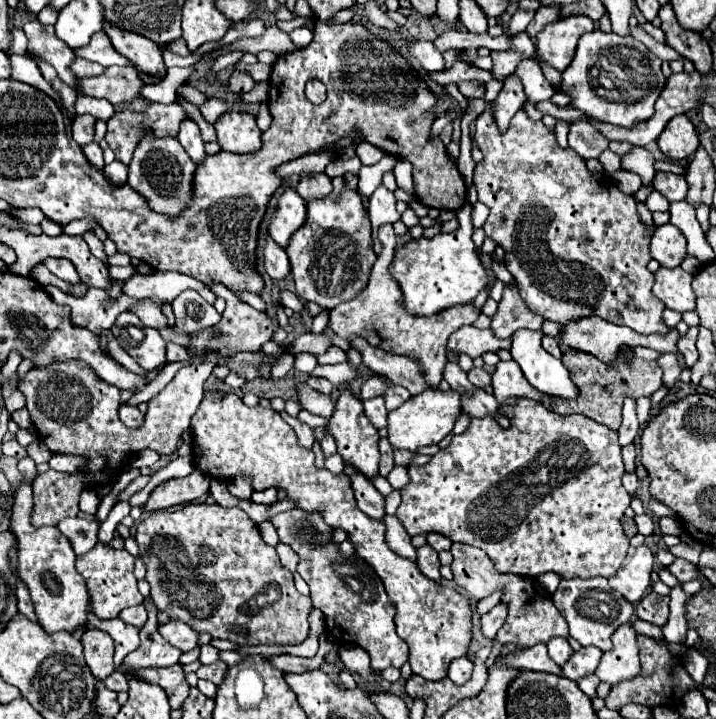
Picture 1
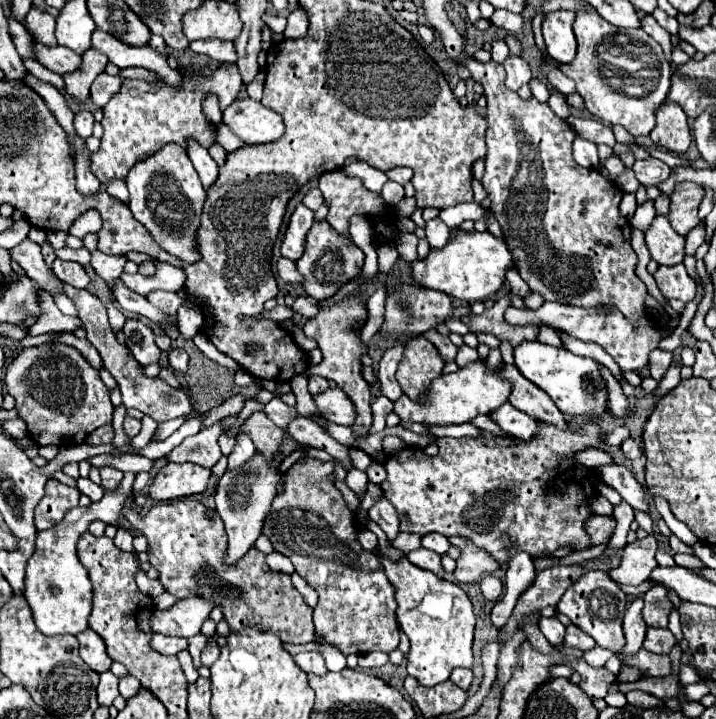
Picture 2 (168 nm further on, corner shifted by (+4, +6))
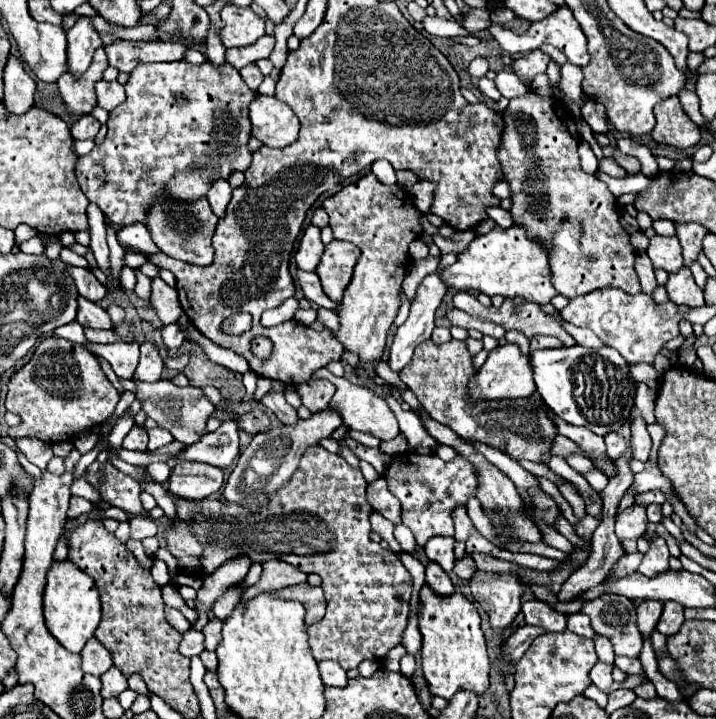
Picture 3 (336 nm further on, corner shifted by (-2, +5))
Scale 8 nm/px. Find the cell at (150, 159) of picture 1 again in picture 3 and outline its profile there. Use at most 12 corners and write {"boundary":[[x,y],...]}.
{"boundary":[[207,198],[153,202],[159,250],[207,266],[219,218]]}

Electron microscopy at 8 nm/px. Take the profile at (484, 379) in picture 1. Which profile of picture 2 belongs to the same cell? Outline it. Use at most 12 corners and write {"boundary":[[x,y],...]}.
{"boundary":[[461,345],[455,357],[459,367],[479,359],[477,349]]}

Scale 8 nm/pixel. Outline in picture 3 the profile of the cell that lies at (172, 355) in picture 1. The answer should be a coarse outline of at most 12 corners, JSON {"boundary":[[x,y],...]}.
{"boundary":[[175,324],[163,326],[163,344],[179,348],[185,338]]}

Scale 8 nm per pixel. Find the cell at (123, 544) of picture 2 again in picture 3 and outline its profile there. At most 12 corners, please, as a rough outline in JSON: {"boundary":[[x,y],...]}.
{"boundary":[[147,514],[133,516],[131,538],[143,540],[157,534],[157,526]]}

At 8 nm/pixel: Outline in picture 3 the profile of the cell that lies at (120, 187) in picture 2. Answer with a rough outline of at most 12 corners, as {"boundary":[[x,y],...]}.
{"boundary":[[135,222],[117,232],[123,246],[155,252],[149,230]]}

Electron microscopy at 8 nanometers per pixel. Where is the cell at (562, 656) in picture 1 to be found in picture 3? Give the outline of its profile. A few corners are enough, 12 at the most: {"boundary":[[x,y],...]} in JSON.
{"boundary":[[541,600],[523,604],[525,622],[563,632],[567,616]]}

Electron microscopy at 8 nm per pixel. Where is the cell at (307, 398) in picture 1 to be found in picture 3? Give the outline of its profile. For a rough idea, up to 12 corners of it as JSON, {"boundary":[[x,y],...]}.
{"boundary":[[323,367],[337,386],[331,408],[351,430],[391,440],[399,424],[387,402]]}

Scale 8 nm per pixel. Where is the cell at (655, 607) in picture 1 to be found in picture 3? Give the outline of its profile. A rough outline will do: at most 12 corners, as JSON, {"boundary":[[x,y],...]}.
{"boundary":[[665,602],[657,630],[665,636],[679,632],[683,606]]}

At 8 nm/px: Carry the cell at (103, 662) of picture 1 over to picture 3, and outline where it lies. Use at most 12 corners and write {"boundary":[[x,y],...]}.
{"boundary":[[97,638],[81,650],[83,670],[95,676],[113,666],[113,656]]}

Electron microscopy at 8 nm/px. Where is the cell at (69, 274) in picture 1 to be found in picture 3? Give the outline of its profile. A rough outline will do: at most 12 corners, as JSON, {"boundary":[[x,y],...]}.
{"boundary":[[69,266],[81,296],[99,302],[107,294],[91,268]]}

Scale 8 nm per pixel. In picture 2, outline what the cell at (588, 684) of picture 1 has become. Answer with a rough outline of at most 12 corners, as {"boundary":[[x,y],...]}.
{"boundary":[[605,649],[587,651],[585,661],[591,667],[603,667],[613,653]]}

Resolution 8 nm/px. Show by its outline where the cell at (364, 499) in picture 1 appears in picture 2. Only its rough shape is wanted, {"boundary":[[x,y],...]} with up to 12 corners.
{"boundary":[[295,417],[287,431],[309,447],[325,449],[351,469],[349,449],[321,425]]}

